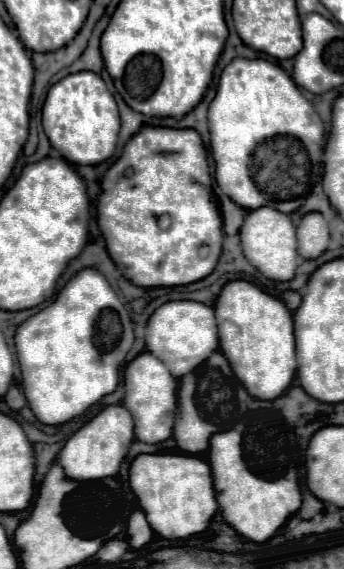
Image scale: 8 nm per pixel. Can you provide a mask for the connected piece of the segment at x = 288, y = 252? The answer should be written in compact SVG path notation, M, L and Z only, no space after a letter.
M254 209L254 213L246 215L246 221L240 229L242 251L246 259L268 279L288 281L294 277L298 267L296 253L296 227L286 213L278 213L278 209Z

